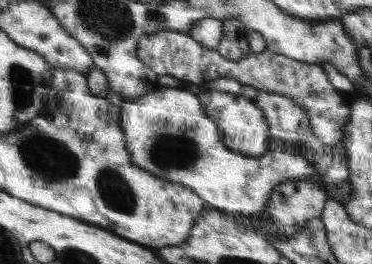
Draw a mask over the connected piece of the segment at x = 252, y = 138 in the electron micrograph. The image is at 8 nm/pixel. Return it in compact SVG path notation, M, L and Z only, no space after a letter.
M204 90L198 94L198 97L205 114L220 128L223 144L227 148L250 157L260 156L269 150L271 135L268 124L264 113L254 101L251 102L240 93L231 94L212 90Z

